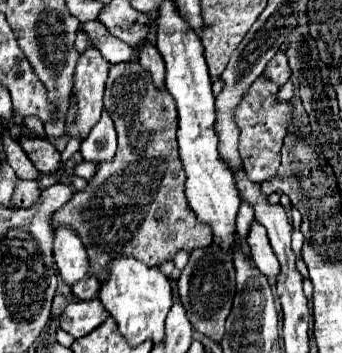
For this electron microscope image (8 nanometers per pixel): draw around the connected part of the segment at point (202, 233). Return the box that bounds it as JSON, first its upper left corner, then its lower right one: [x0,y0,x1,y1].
[50,62,212,282]

